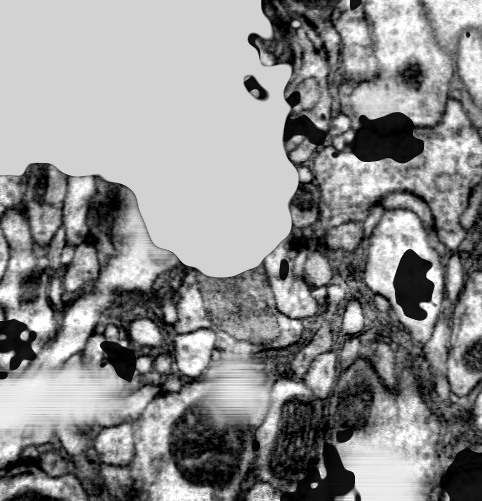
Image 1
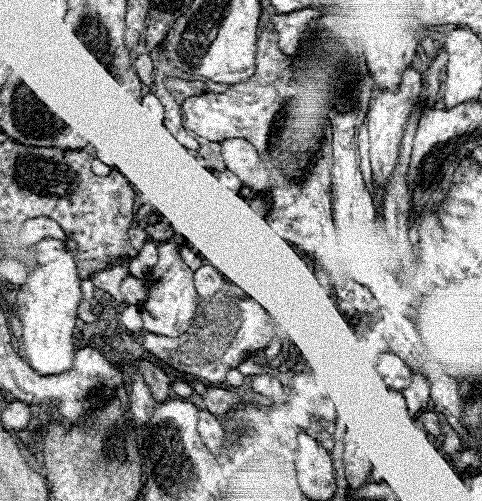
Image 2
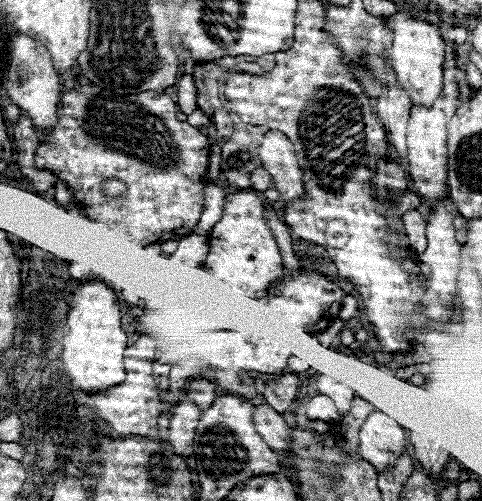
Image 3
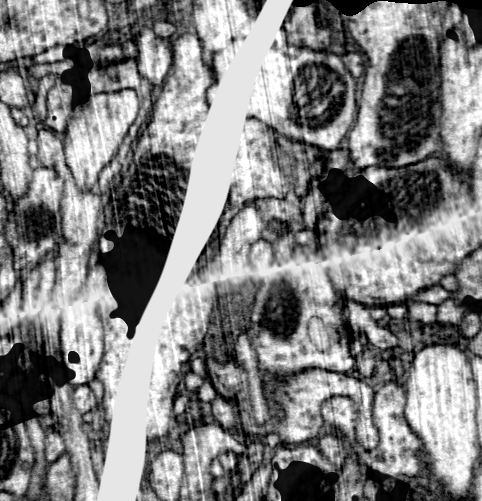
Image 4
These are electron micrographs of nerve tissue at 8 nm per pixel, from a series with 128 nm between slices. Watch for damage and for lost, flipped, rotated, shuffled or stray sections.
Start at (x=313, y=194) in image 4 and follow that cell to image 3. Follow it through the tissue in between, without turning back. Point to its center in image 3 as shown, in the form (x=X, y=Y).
(x=197, y=119)

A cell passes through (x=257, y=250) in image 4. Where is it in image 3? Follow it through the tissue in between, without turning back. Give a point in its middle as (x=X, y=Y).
(x=260, y=180)

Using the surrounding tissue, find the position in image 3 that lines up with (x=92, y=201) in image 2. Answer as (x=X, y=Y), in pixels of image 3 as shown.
(x=167, y=153)

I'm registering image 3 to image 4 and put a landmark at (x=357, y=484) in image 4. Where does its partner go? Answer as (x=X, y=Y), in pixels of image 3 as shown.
(x=177, y=446)

